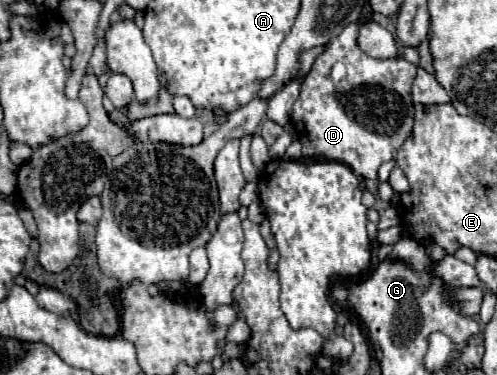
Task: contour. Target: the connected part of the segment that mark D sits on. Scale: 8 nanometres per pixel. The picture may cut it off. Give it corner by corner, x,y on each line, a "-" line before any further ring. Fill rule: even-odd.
351,23
331,39
323,53
315,59
311,71
305,75
301,93
293,103
291,121
303,145
303,157
315,161
339,161
353,169
355,175
363,179
377,179
377,169
381,163
389,161
393,153
401,147
413,127
413,103
411,103
411,85
415,81
417,67
405,57
395,59
373,59
365,55
357,45
357,25
-
341,61
347,67
347,77
339,83
331,81
333,63

